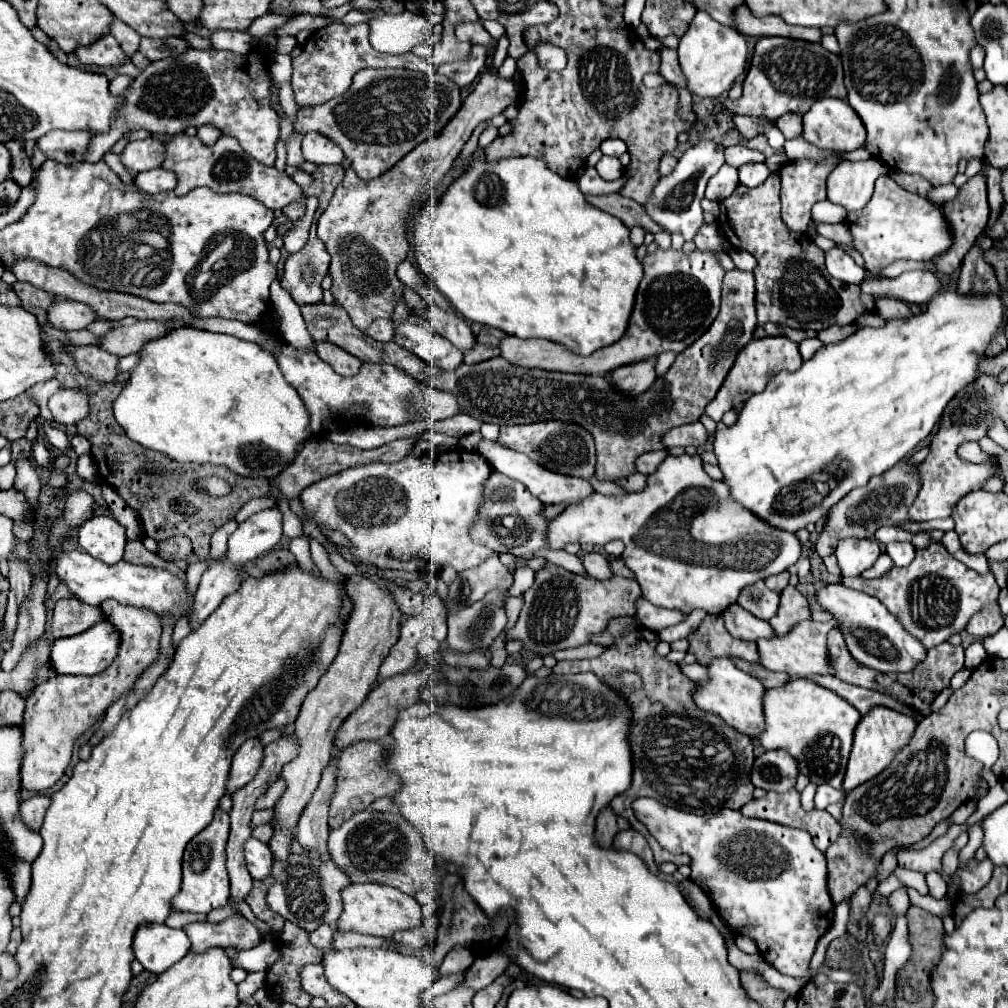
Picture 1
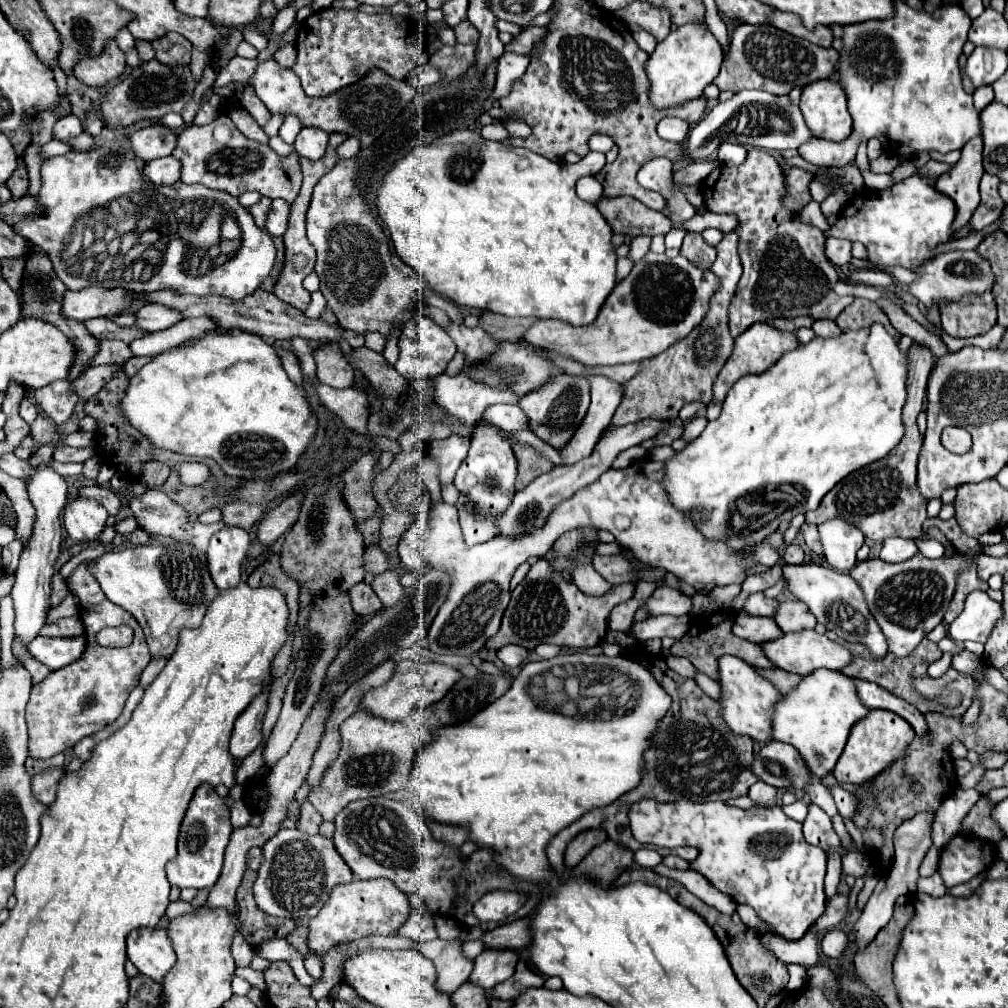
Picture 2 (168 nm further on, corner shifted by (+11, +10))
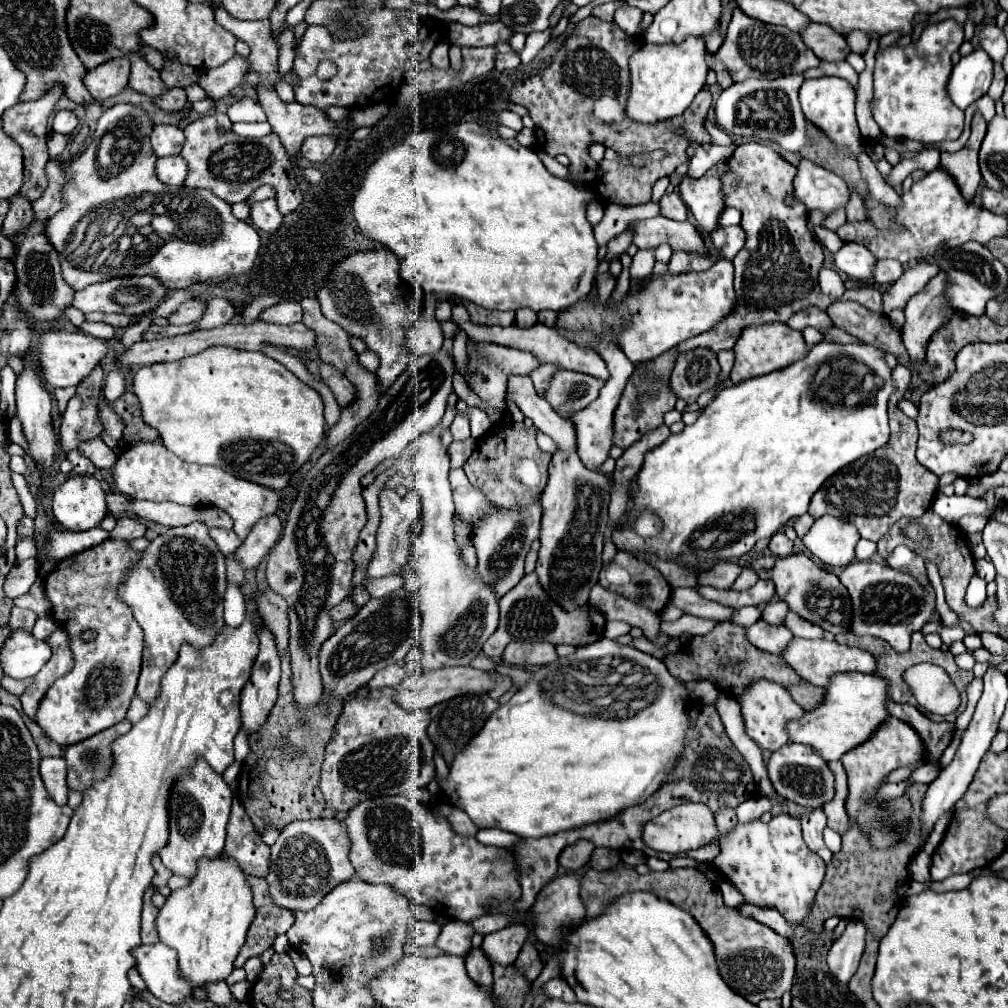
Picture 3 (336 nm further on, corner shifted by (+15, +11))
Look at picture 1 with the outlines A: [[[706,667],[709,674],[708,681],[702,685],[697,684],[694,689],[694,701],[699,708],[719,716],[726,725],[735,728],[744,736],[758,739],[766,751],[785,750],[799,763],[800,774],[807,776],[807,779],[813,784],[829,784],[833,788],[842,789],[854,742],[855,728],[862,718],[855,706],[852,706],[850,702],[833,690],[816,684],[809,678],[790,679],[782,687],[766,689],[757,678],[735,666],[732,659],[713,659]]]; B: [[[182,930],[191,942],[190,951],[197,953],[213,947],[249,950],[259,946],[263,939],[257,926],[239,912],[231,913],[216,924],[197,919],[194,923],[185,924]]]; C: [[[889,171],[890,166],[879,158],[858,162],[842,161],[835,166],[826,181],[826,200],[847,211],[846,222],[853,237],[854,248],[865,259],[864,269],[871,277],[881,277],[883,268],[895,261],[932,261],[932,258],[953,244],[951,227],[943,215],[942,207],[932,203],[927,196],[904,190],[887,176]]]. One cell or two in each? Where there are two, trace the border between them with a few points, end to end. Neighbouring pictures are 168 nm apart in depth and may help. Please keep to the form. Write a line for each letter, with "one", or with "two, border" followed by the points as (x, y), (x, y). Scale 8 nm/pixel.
A: two, border (766, 689), (763, 697), (764, 728), (758, 738)
B: one
C: two, border (886, 176), (880, 176), (874, 182), (868, 201), (860, 209), (847, 213)

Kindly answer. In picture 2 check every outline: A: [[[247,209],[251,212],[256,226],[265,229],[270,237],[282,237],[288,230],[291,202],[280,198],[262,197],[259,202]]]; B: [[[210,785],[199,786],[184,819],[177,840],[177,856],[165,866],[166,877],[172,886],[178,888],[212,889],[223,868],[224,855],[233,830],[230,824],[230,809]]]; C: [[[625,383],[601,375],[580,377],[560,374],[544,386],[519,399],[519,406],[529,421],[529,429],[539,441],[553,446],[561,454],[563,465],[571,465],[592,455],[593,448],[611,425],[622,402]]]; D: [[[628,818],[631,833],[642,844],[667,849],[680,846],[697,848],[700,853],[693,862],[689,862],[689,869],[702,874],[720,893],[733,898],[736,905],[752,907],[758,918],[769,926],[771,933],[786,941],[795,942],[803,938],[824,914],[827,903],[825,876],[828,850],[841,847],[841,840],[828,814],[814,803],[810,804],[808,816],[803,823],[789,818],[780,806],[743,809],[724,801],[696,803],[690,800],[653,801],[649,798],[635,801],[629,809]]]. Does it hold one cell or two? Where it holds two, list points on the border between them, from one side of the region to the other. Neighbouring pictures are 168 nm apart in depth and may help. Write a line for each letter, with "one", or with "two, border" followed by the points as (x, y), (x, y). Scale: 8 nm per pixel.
A: two, border (273, 199), (266, 216), (265, 228)
B: one
C: two, border (589, 377), (590, 402), (588, 408), (571, 438), (558, 450)
D: two, border (803, 823), (803, 837), (809, 843), (827, 851)

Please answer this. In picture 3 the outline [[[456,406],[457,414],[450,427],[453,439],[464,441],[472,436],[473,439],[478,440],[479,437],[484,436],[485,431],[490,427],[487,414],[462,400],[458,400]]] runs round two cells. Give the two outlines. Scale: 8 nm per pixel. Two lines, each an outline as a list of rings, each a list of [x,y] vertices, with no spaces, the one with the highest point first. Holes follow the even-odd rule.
[[[458,400],[456,406],[457,413],[465,413],[469,416],[472,438],[478,440],[479,437],[484,436],[485,431],[490,427],[487,414],[462,400]]]
[[[457,413],[454,421],[451,423],[450,431],[454,440],[464,441],[471,436],[469,416],[465,413]]]

